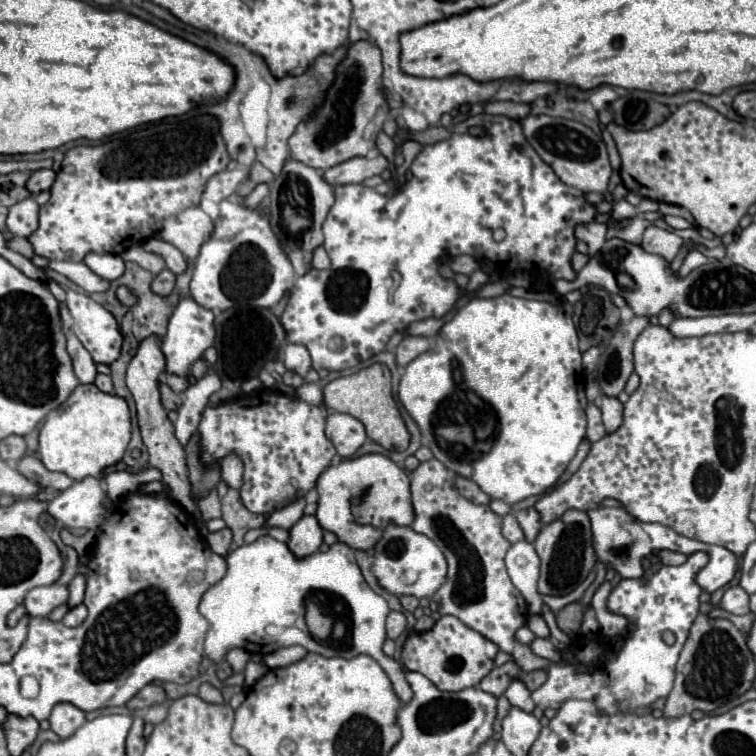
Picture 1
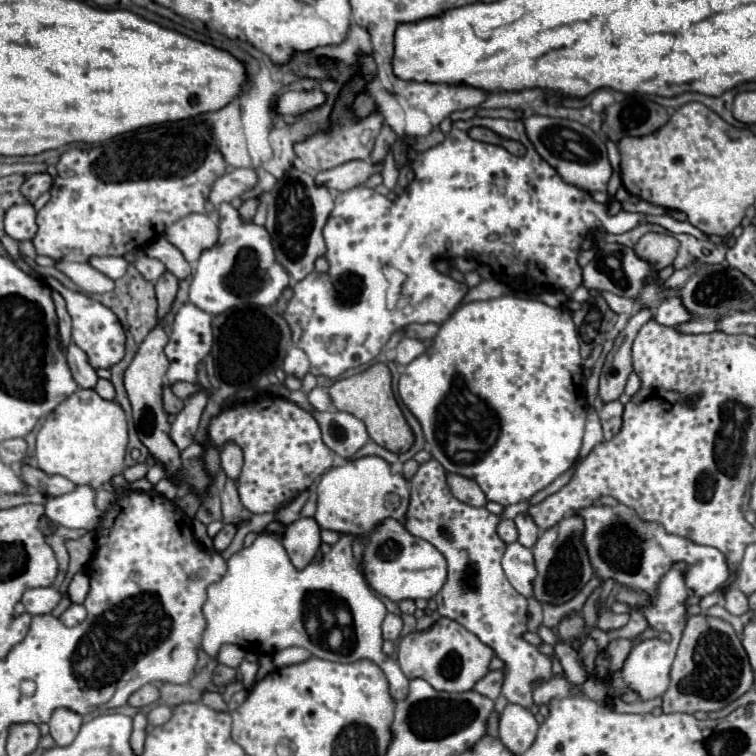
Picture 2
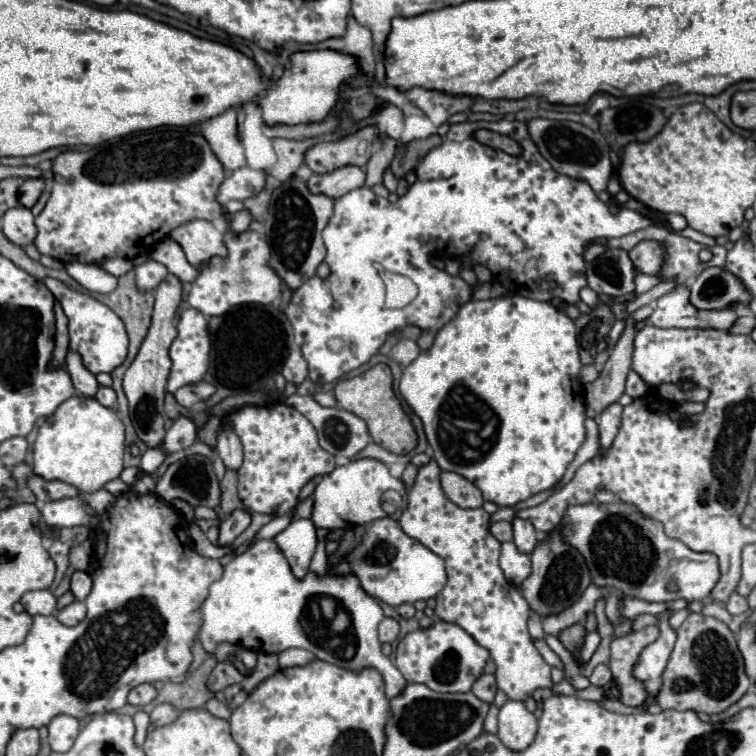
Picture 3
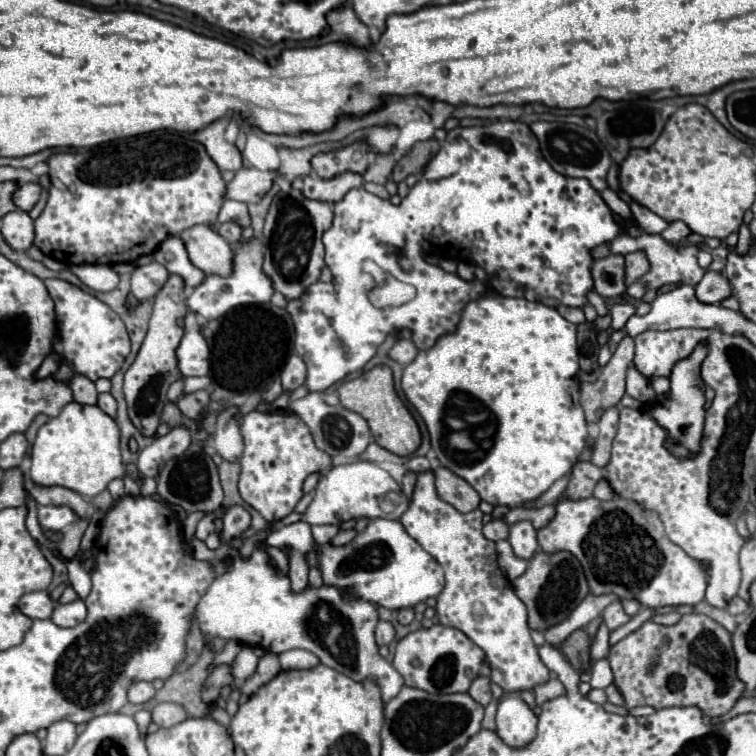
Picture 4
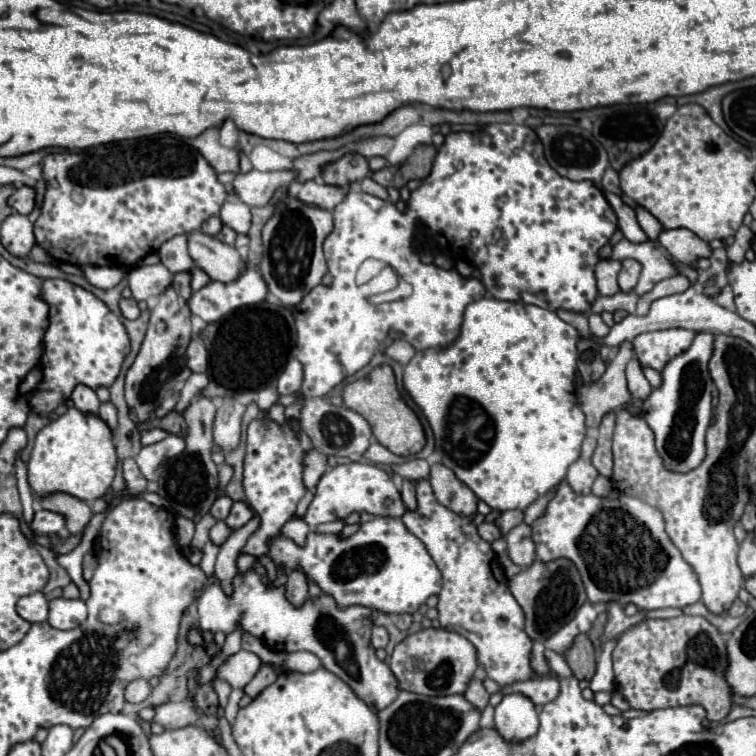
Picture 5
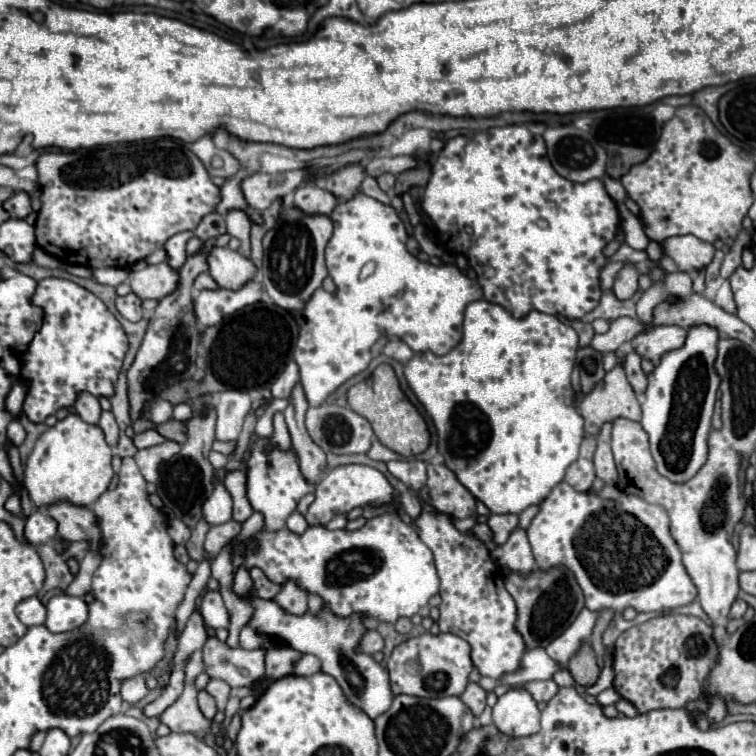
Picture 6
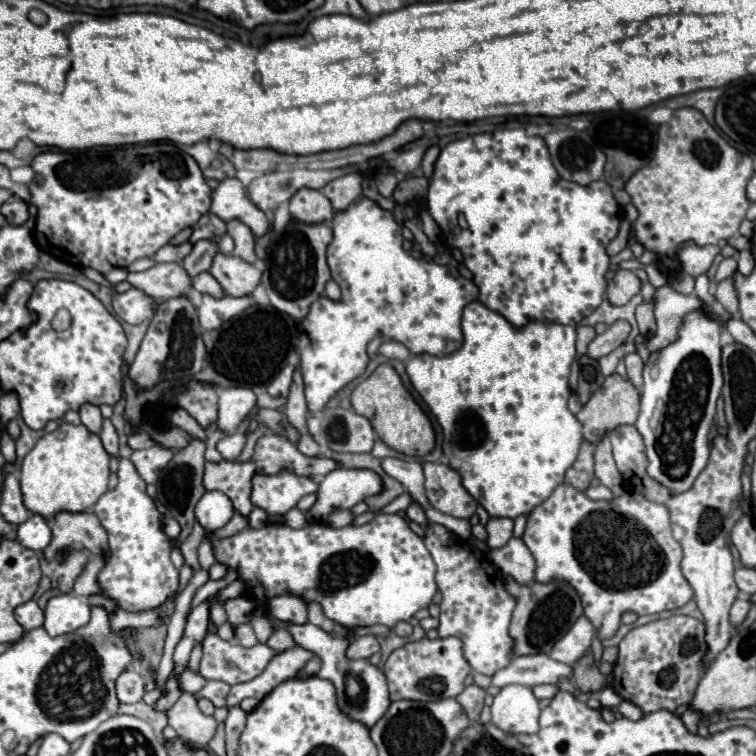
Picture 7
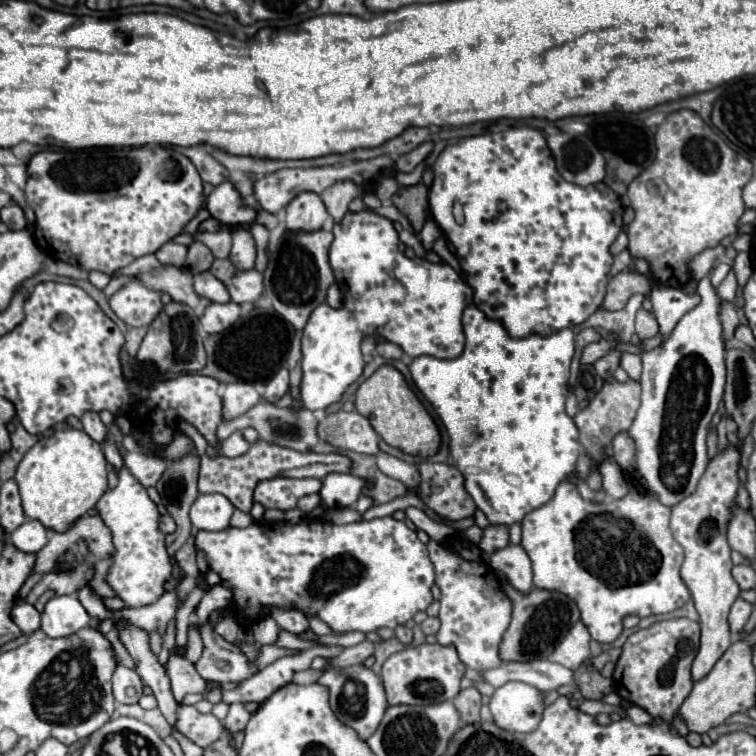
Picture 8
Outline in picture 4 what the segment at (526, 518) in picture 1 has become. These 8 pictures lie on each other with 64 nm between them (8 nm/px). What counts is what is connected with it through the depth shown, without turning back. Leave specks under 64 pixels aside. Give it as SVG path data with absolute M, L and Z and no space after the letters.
M518 522L510 526L510 538L508 542L514 548L514 554L518 558L530 560L538 552L538 542L536 542L536 528L530 522Z

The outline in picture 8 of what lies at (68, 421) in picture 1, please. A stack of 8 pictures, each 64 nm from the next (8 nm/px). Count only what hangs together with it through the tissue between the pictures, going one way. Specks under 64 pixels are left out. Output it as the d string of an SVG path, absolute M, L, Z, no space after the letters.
M58 428L52 436L46 436L38 440L22 458L18 464L14 480L20 486L20 496L22 496L22 508L24 514L32 520L40 520L46 528L64 532L72 526L74 520L84 516L88 510L92 510L98 502L98 498L108 490L108 462L102 456L102 446L96 440L90 440L86 432L76 430L76 428Z

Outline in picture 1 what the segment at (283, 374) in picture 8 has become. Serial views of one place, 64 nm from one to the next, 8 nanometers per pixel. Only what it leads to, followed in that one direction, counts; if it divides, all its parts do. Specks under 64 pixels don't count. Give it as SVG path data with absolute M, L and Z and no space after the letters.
M286 344L284 350L282 350L282 356L284 356L284 364L288 370L300 374L300 376L306 376L308 370L310 370L310 354L306 350L306 346L302 344Z

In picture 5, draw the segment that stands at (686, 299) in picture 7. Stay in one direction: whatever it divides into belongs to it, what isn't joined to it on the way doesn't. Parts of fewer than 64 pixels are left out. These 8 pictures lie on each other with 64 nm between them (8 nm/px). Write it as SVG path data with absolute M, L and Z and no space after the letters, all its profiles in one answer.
M670 328L670 330L658 330L658 332L644 332L634 338L634 352L642 368L654 368L662 372L662 368L672 360L674 356L686 352L694 340L696 332L682 330L682 328Z

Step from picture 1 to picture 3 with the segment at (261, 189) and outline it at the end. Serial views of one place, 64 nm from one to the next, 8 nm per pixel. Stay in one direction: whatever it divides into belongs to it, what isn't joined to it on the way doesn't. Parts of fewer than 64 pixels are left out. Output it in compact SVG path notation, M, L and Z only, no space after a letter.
M240 210L240 212L236 212L234 214L234 218L232 218L232 222L230 222L230 230L234 230L234 232L244 232L248 226L250 226L250 222L252 222L252 214L250 214L250 210Z

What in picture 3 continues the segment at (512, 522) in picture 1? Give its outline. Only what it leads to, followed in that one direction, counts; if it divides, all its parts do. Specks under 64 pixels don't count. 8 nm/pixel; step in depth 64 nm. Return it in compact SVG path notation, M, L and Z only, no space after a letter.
M494 522L490 526L490 532L494 534L496 540L510 542L512 540L512 522Z

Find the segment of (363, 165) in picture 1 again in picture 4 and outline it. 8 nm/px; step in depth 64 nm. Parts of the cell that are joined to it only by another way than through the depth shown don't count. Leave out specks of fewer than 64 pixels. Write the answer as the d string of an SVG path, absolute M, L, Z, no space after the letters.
M342 172L342 176L334 176L330 180L322 180L322 178L316 178L316 176L306 176L302 192L304 192L306 198L334 204L334 202L342 200L342 196L348 190L362 186L362 182L364 182L362 174L356 174L356 172Z

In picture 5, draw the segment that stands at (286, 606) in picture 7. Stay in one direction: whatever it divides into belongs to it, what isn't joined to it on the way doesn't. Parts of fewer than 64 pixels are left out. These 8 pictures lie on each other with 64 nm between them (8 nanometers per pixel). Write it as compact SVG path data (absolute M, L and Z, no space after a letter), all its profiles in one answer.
M292 570L288 572L288 582L286 582L286 596L294 604L302 604L308 596L308 578L302 570Z

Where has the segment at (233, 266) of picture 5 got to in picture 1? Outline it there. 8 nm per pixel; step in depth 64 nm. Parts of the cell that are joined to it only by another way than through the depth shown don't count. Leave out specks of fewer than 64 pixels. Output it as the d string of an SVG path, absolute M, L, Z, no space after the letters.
M190 206L166 218L162 222L160 234L166 242L174 244L188 260L196 260L200 246L210 238L212 230L212 218L200 206Z

